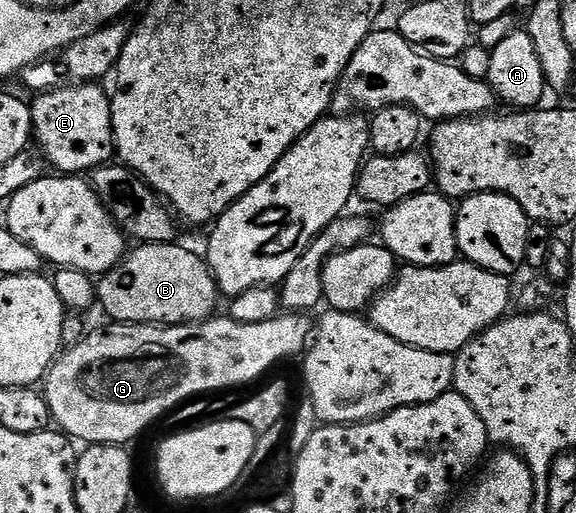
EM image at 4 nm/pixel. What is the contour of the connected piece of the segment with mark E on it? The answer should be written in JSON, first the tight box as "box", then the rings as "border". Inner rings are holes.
{"box":[31,83,116,174],"border":[[[99,83],[74,84],[37,95],[31,101],[35,147],[57,173],[88,174],[113,159],[116,139],[112,133],[112,101],[100,87]]]}

